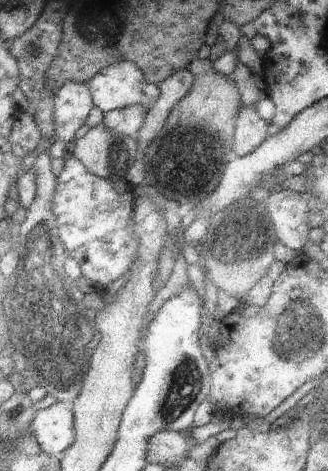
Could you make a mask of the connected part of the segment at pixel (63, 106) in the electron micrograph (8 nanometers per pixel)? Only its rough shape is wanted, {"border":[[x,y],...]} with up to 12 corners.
{"border":[[86,84],[57,91],[48,136],[71,143],[94,107]]}

